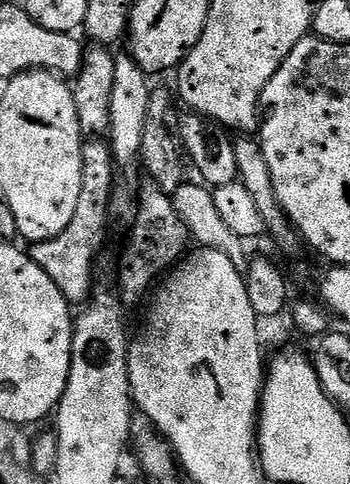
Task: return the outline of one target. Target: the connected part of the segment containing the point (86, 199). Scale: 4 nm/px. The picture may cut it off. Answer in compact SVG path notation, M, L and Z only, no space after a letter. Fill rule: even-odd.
M89 140L84 143L83 156L83 188L79 196L79 208L75 208L75 216L71 216L71 224L46 242L35 242L31 246L31 257L51 280L55 280L55 288L63 292L63 296L70 304L85 304L90 301L94 293L93 261L97 253L105 246L105 233L111 223L111 203L115 183L115 163L110 143L105 140Z

